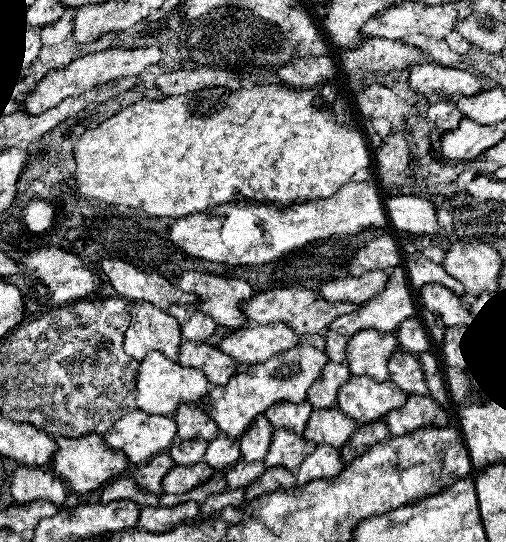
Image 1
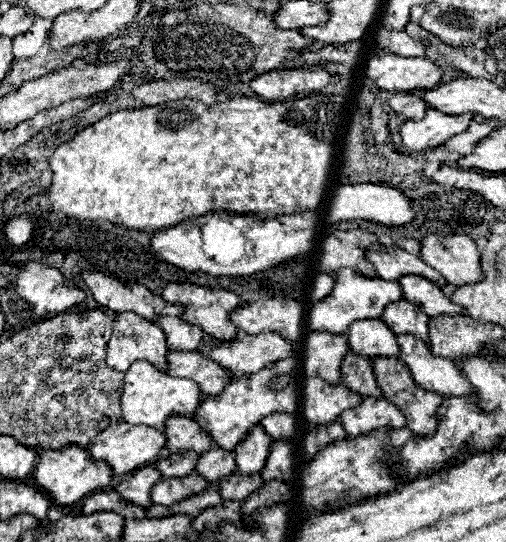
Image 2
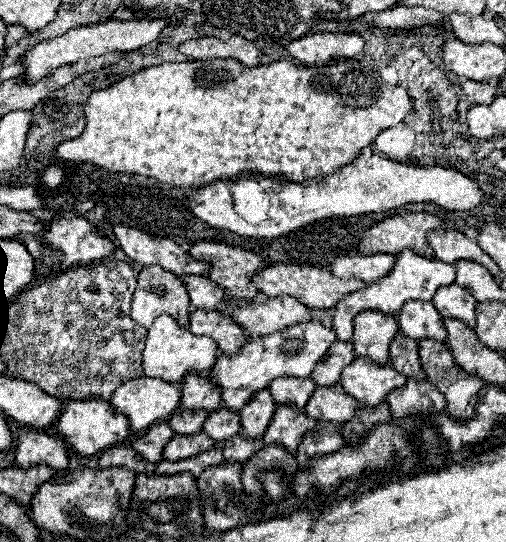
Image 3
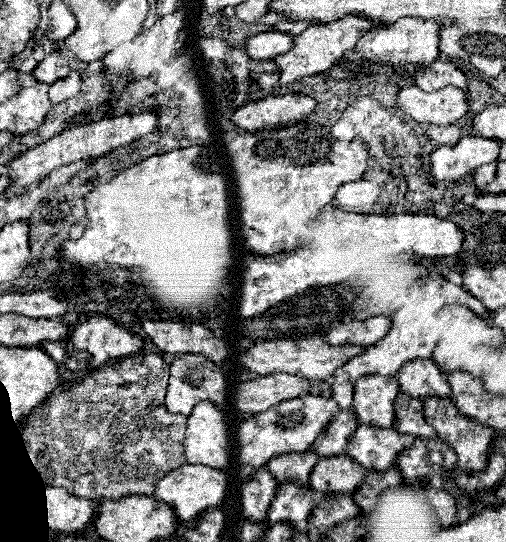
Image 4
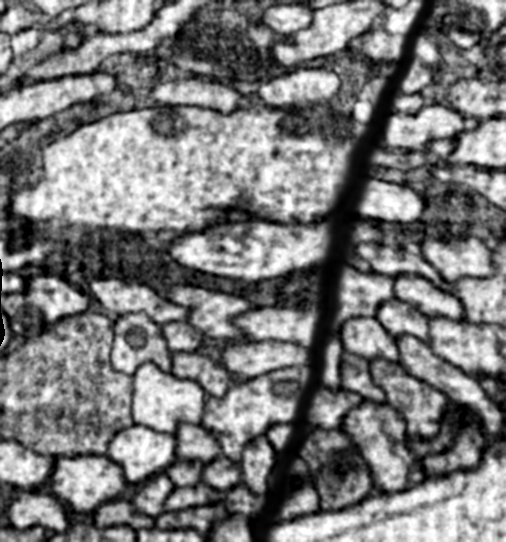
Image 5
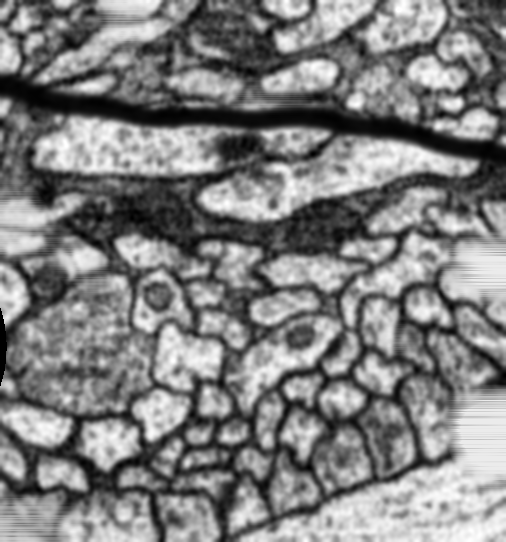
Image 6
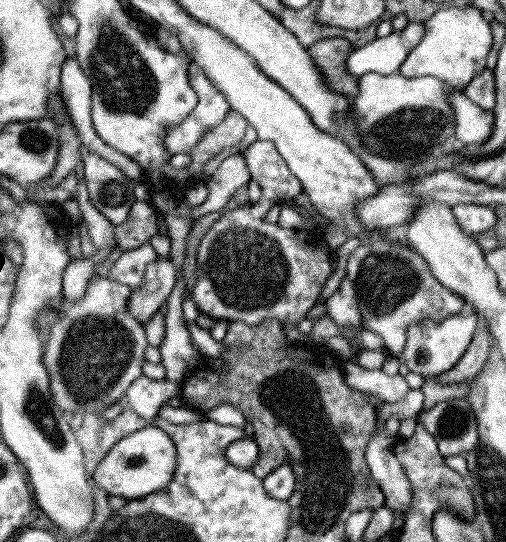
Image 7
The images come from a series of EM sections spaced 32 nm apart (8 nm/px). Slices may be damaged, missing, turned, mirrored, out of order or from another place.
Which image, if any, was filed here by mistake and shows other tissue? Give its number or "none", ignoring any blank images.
7

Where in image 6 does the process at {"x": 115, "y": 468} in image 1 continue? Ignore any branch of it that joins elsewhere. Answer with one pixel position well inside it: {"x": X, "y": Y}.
{"x": 106, "y": 443}

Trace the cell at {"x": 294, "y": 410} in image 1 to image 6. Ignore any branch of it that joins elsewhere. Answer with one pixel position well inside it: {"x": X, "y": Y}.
{"x": 298, "y": 389}

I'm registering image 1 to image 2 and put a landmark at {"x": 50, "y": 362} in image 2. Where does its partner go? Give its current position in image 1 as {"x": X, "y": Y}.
{"x": 71, "y": 351}

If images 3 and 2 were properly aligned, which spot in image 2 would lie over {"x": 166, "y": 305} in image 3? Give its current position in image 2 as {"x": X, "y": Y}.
{"x": 144, "y": 350}

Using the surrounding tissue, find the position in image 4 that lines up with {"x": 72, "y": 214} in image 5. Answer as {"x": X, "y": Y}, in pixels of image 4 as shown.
{"x": 120, "y": 258}

